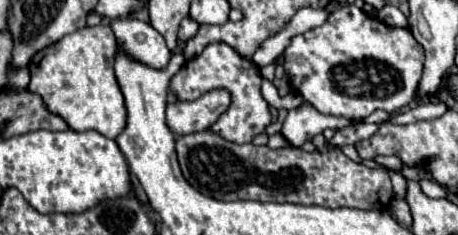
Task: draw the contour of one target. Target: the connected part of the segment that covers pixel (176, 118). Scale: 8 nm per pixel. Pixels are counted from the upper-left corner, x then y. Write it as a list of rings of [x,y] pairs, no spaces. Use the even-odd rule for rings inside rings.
[[[223,89],[209,91],[195,101],[177,101],[167,105],[167,125],[175,135],[187,135],[195,131],[205,131],[227,111],[231,105],[231,95]]]

